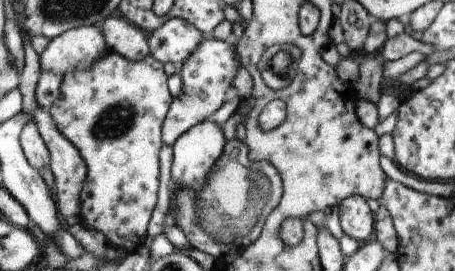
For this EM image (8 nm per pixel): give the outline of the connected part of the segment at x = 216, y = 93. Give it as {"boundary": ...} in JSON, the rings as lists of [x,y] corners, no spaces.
{"boundary":[[[208,37],[200,49],[188,59],[180,75],[184,77],[184,93],[174,99],[172,111],[168,113],[168,119],[164,123],[164,143],[174,145],[180,141],[180,137],[192,127],[212,119],[226,103],[228,103],[228,93],[232,89],[232,83],[238,75],[238,71],[244,67],[242,55],[232,41],[218,41],[216,37]]]}

